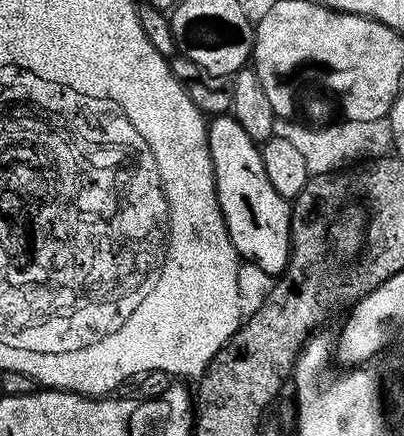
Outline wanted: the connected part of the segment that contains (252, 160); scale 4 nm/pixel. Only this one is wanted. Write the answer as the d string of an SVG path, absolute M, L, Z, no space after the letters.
M216 115L207 122L208 150L216 176L216 198L230 239L241 258L253 261L264 273L279 275L291 255L291 209L289 198L278 195L262 163L261 146L231 115Z

